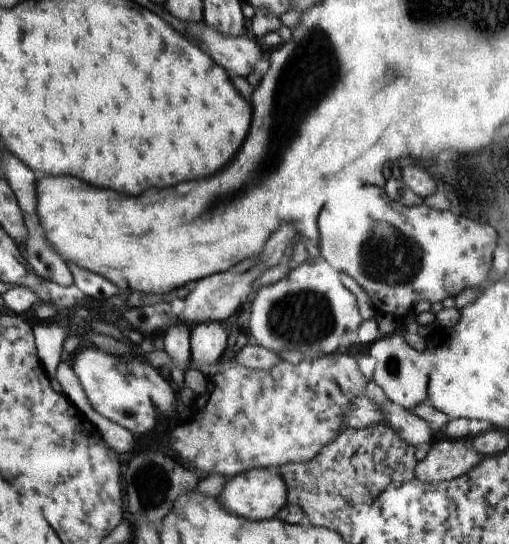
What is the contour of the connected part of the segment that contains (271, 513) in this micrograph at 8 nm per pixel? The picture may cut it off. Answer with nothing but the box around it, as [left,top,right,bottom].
[222,470,287,520]

